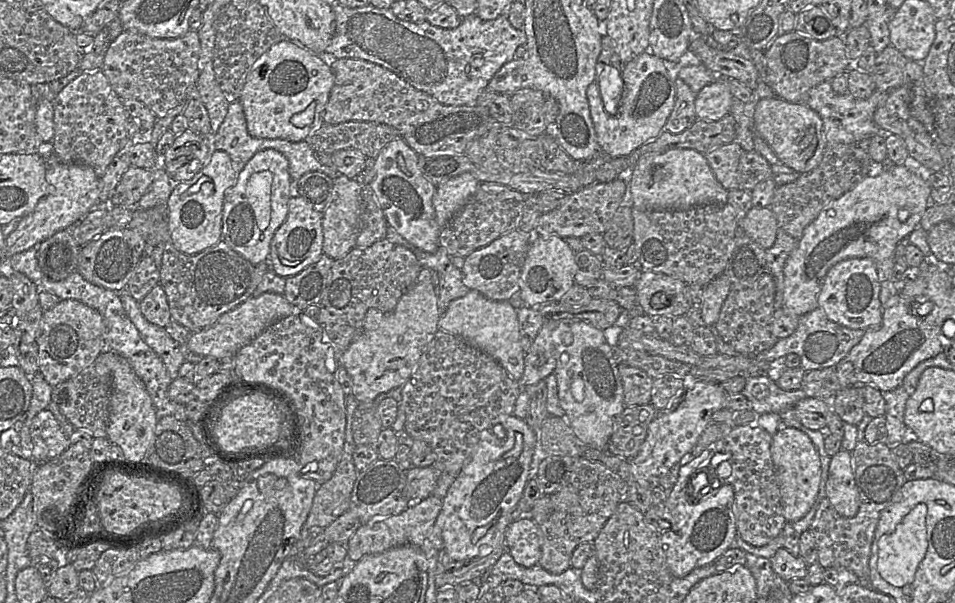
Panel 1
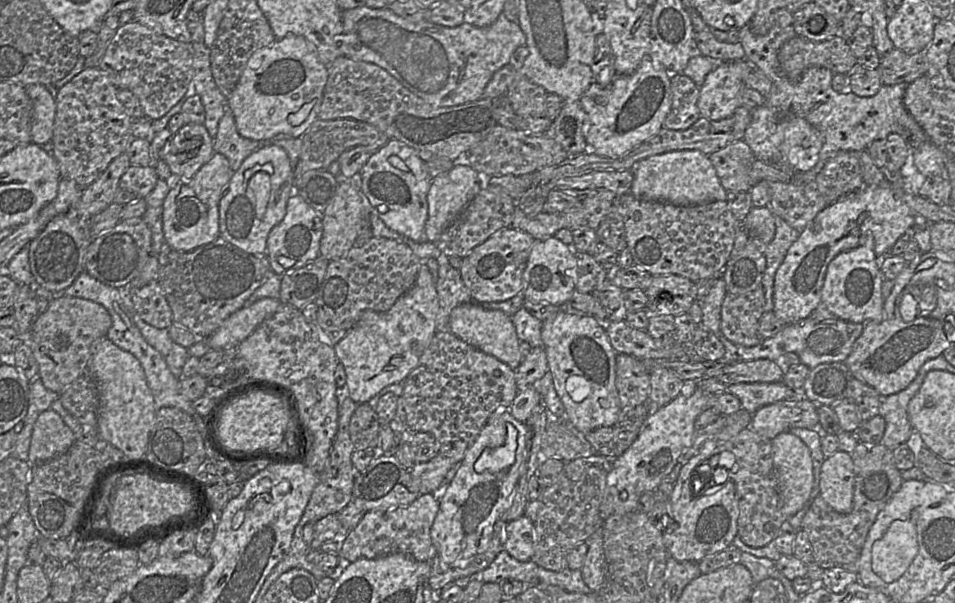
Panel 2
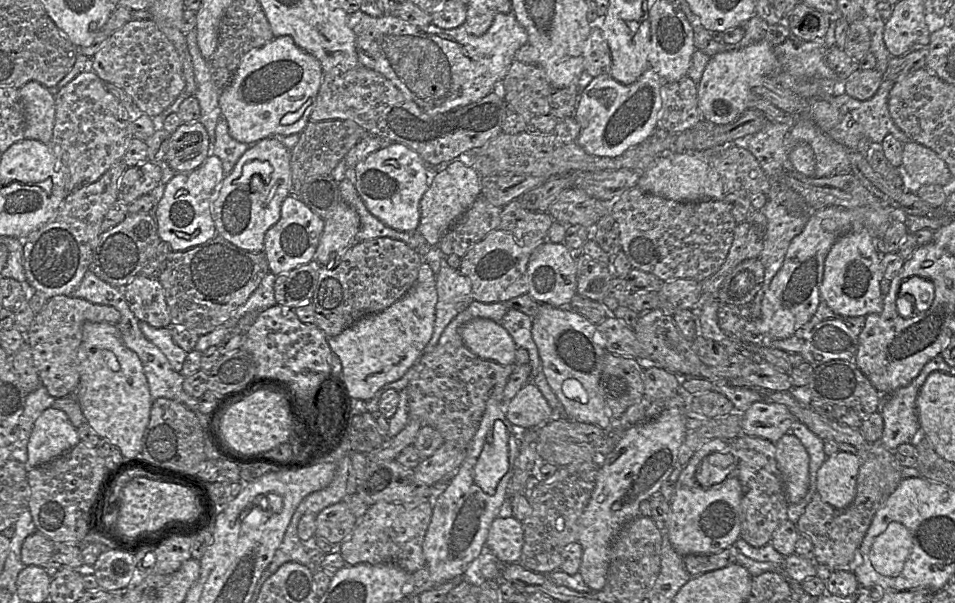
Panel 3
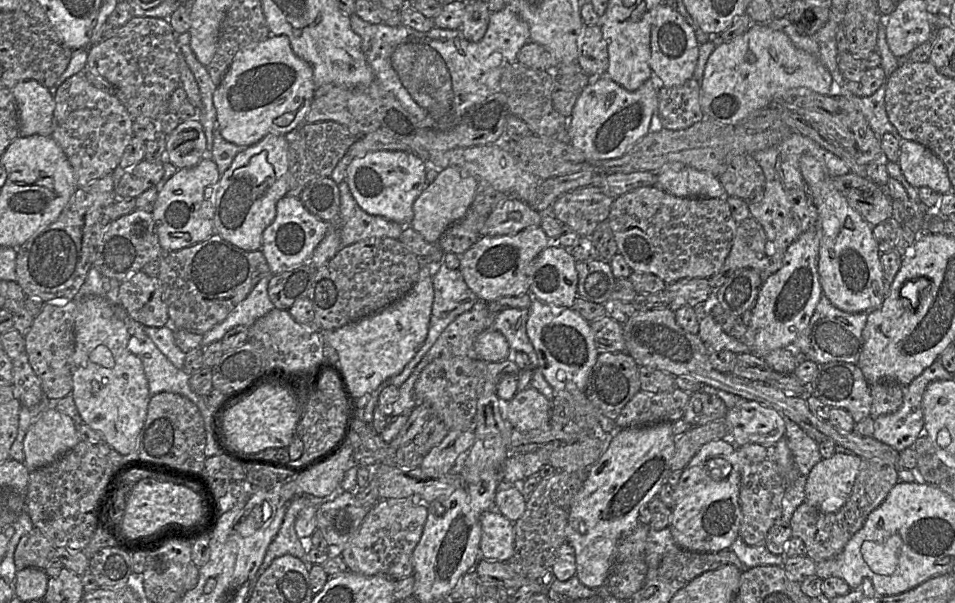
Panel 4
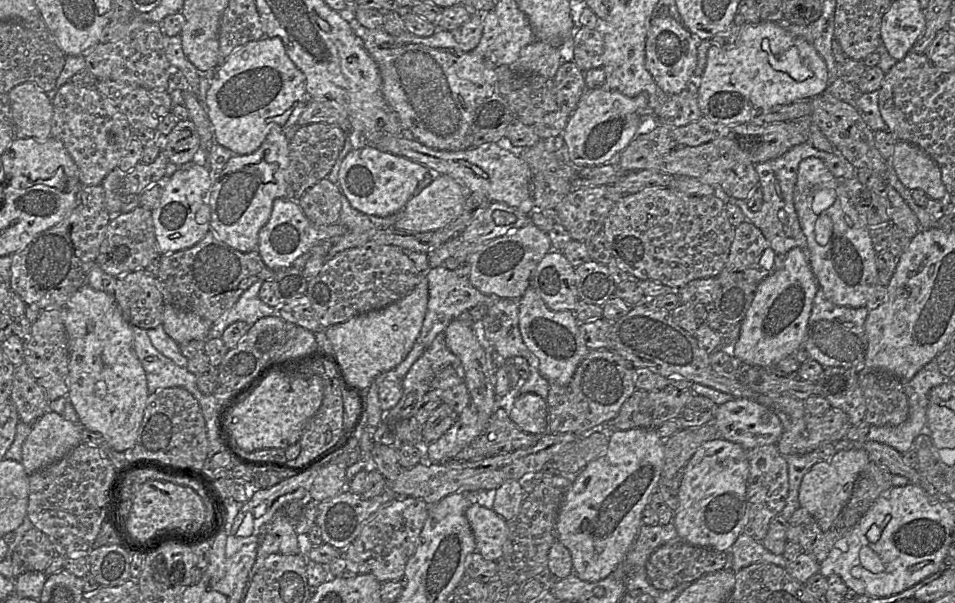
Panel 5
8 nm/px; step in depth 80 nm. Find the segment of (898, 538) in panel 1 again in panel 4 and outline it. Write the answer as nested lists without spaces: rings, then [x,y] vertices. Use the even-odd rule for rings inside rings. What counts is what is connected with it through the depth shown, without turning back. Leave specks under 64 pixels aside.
[[[893,534],[883,542],[864,542],[861,546],[861,554],[874,573],[889,576],[898,566],[901,547],[900,535]]]

